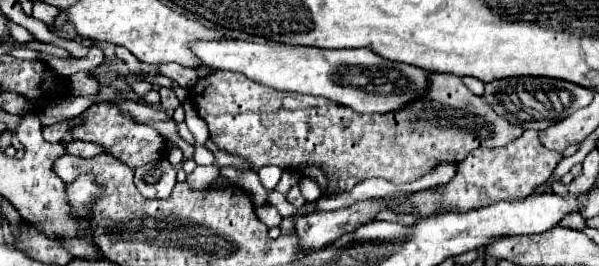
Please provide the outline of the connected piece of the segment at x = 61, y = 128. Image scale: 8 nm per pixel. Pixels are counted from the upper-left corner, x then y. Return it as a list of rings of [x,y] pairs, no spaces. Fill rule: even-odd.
[[[68,120],[64,122],[58,122],[54,126],[48,126],[48,128],[42,128],[42,136],[46,142],[62,142],[64,138],[64,132],[68,132],[74,124],[68,124]]]

